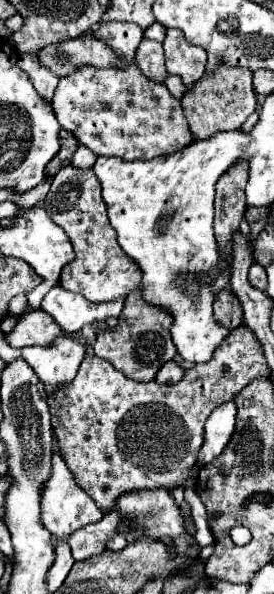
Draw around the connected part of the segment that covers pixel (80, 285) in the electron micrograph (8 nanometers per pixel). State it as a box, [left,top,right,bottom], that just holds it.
[43,165,141,303]

